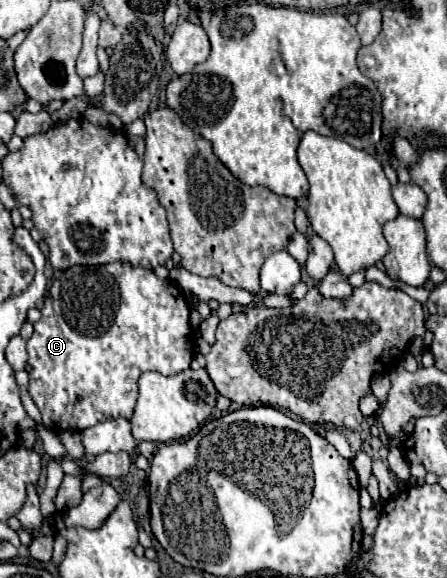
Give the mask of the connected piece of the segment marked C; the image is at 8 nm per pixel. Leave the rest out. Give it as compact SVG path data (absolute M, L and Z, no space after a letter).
M110 262L64 270L50 284L48 298L42 306L42 318L36 322L34 336L28 340L28 364L32 368L28 390L42 414L44 426L52 432L82 432L118 416L132 418L142 372L154 370L172 376L190 368L190 356L194 356L196 342L188 314L190 306L180 288L168 278L158 278L150 268L136 268L128 262Z

